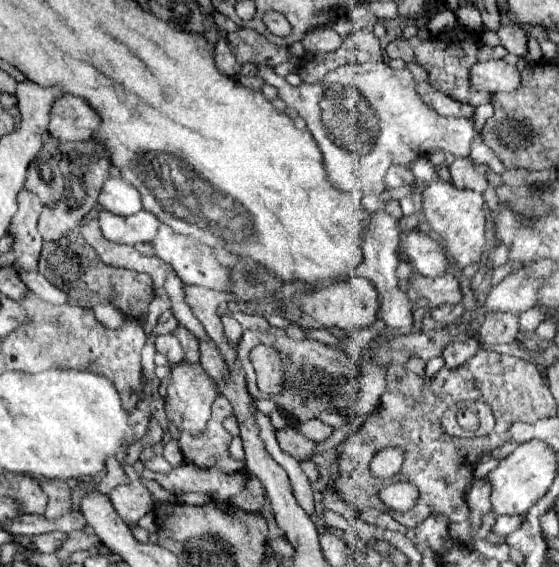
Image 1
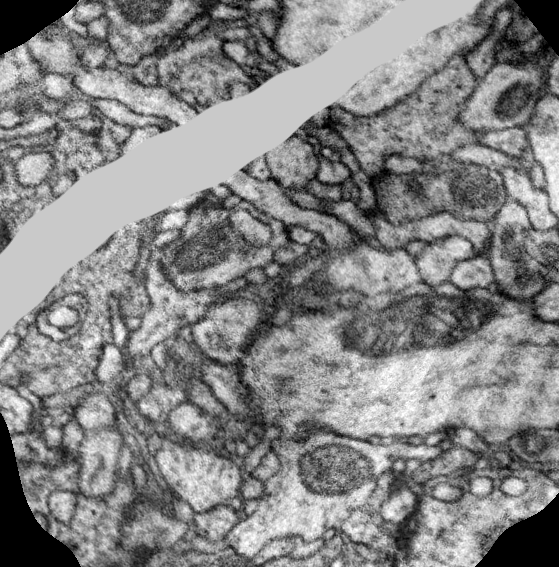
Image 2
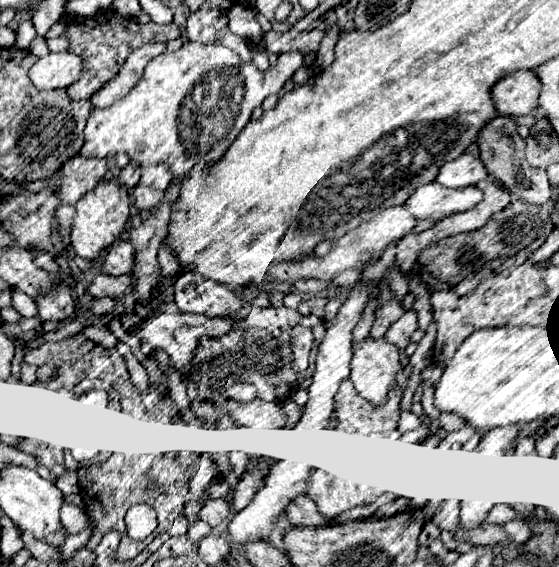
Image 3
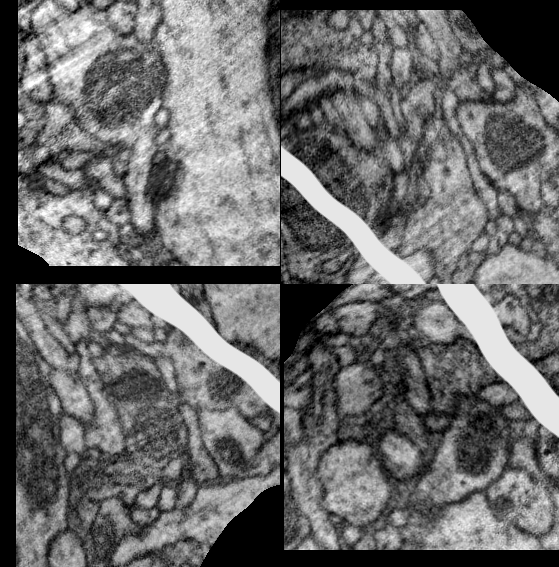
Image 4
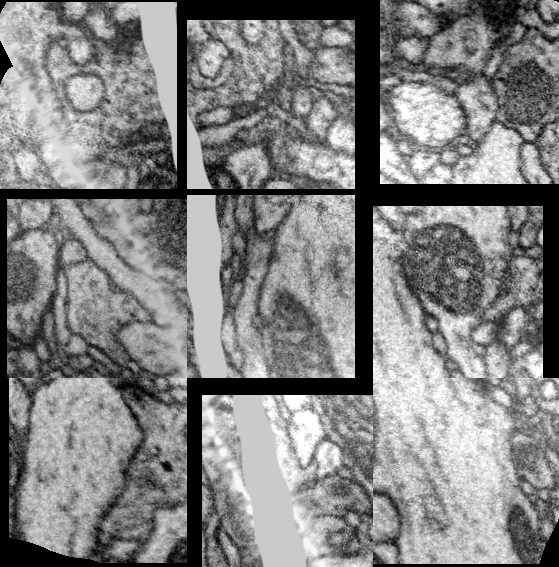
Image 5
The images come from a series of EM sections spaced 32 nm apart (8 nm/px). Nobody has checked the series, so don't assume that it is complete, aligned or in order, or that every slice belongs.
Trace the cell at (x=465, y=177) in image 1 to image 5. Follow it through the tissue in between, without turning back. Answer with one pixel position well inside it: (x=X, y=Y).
(x=479, y=101)

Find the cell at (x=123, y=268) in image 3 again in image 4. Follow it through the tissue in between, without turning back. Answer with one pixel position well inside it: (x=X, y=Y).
(x=401, y=456)

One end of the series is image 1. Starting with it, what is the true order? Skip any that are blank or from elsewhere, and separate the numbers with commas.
1, 2, 3, 5, 4

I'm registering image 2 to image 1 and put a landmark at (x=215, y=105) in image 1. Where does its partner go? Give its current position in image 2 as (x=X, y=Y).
(x=450, y=400)

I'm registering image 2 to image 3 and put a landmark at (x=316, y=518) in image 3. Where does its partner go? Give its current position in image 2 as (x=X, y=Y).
(x=149, y=63)

